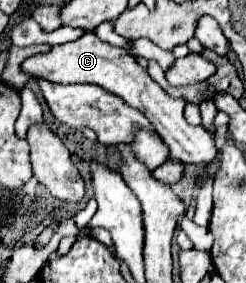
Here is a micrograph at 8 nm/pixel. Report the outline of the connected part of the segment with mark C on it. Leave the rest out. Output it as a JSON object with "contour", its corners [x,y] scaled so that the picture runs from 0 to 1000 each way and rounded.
{"contour":[[[354,113],[305,148],[215,163],[207,184],[191,191],[118,205],[93,226],[93,247],[134,261],[134,276],[183,276],[207,290],[248,290],[248,297],[280,297],[280,290],[394,297],[419,318],[500,346],[524,375],[573,389],[598,410],[598,424],[630,445],[646,481],[687,516],[695,558],[720,558],[752,580],[858,580],[882,558],[870,473],[817,445],[760,438],[760,424],[744,417],[744,382],[760,360],[736,346],[679,339],[654,318],[654,304],[598,261],[598,247],[573,240],[549,219],[549,205],[533,205],[533,191],[516,191],[516,177],[402,141],[378,113]]]}

